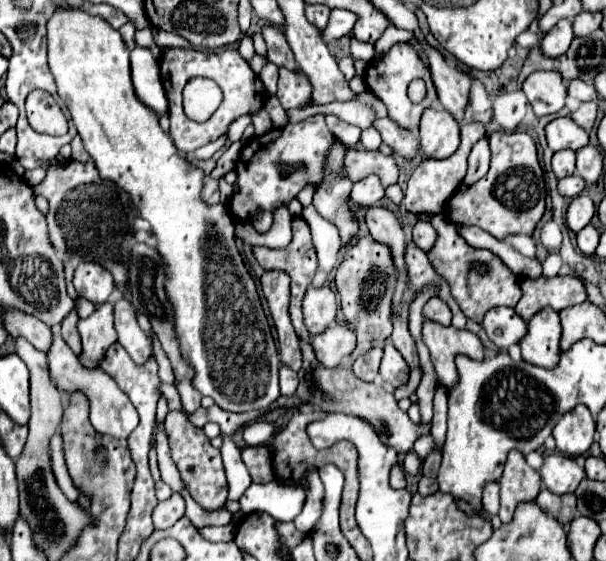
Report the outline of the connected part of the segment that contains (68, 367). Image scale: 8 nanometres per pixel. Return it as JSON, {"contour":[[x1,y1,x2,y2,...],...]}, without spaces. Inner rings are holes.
{"contour":[[54,337,54,343,48,351,48,367,62,393,66,393,66,389,68,389,68,393,78,389,90,399,90,423,94,425,96,431,108,433,108,429,110,429,112,437,126,439,132,433,132,429,138,425,136,409,132,407,130,399,120,391,120,387,114,383,114,379,110,375,106,375,100,367,98,367,98,371,88,371,88,369,80,367,78,357,72,353,72,349,64,343,62,337]]}

